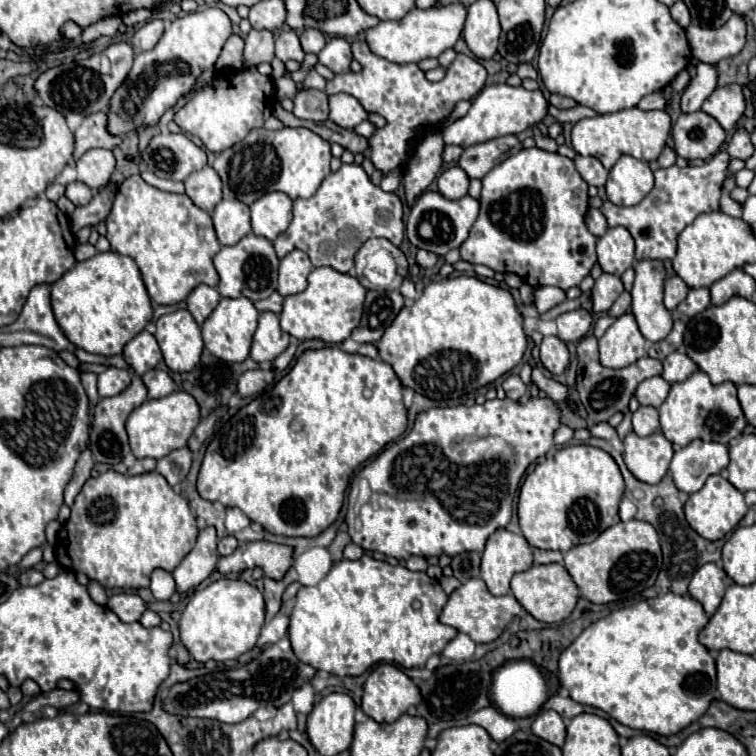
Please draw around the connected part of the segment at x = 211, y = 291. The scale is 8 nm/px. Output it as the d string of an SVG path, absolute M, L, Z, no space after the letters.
M197 285L187 297L187 309L193 315L193 319L201 325L213 313L219 299L221 299L221 295L219 295L219 291L215 287Z

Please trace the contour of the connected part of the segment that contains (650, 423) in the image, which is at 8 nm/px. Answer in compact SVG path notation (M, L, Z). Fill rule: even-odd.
M639 407L633 413L633 431L639 437L647 437L655 431L659 431L659 415L655 407Z

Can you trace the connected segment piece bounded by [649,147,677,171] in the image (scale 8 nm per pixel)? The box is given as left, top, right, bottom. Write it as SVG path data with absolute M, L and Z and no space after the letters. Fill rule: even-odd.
M665 147L663 153L659 155L659 159L653 161L653 163L649 163L649 167L655 171L655 169L661 169L661 167L671 167L671 165L675 165L675 161L677 161L677 153L675 153L671 147Z

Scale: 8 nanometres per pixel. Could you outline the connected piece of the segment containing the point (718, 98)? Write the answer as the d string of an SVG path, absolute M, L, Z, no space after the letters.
M733 83L733 85L725 85L725 87L717 87L711 97L705 99L703 103L705 113L711 115L713 119L717 119L717 123L725 129L731 131L737 127L739 119L745 113L745 97L743 97L743 87Z

